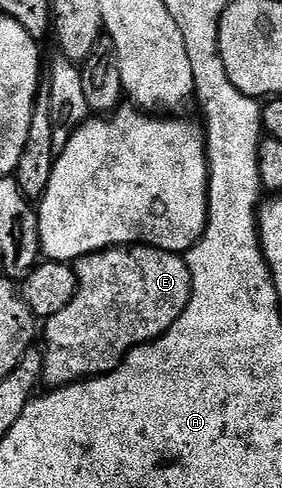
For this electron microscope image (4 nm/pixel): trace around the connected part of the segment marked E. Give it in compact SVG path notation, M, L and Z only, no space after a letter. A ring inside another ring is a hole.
M111 246L108 250L87 254L75 263L74 269L78 280L74 300L70 300L62 312L47 318L42 326L43 381L49 382L47 385L52 388L109 374L134 347L163 336L180 319L192 295L187 261L181 255L153 246Z

